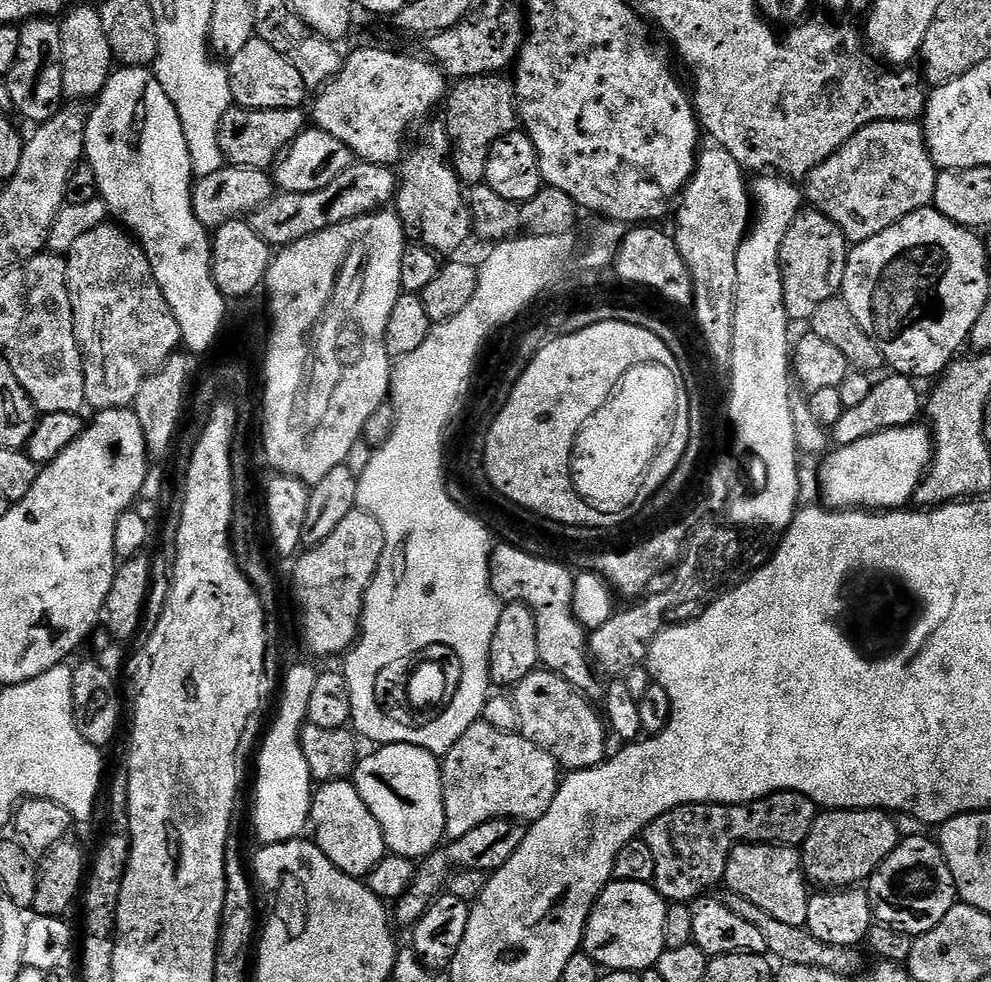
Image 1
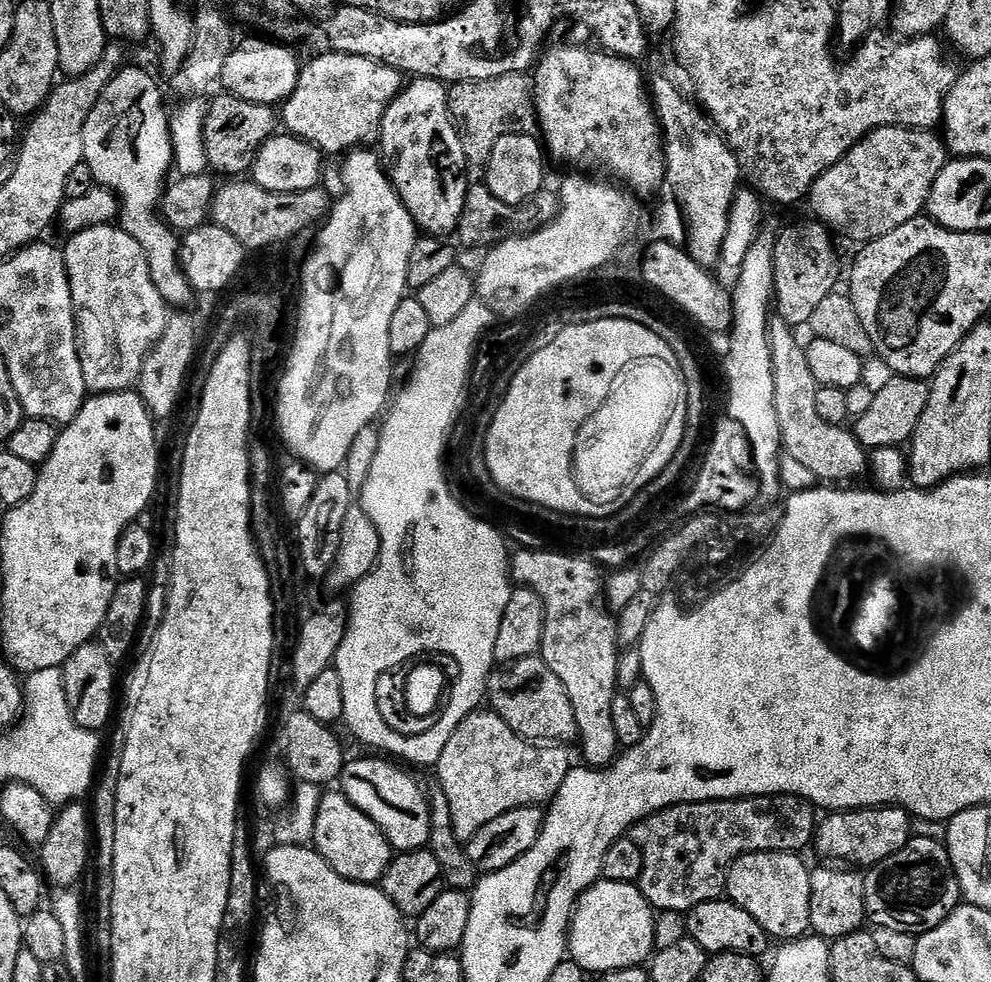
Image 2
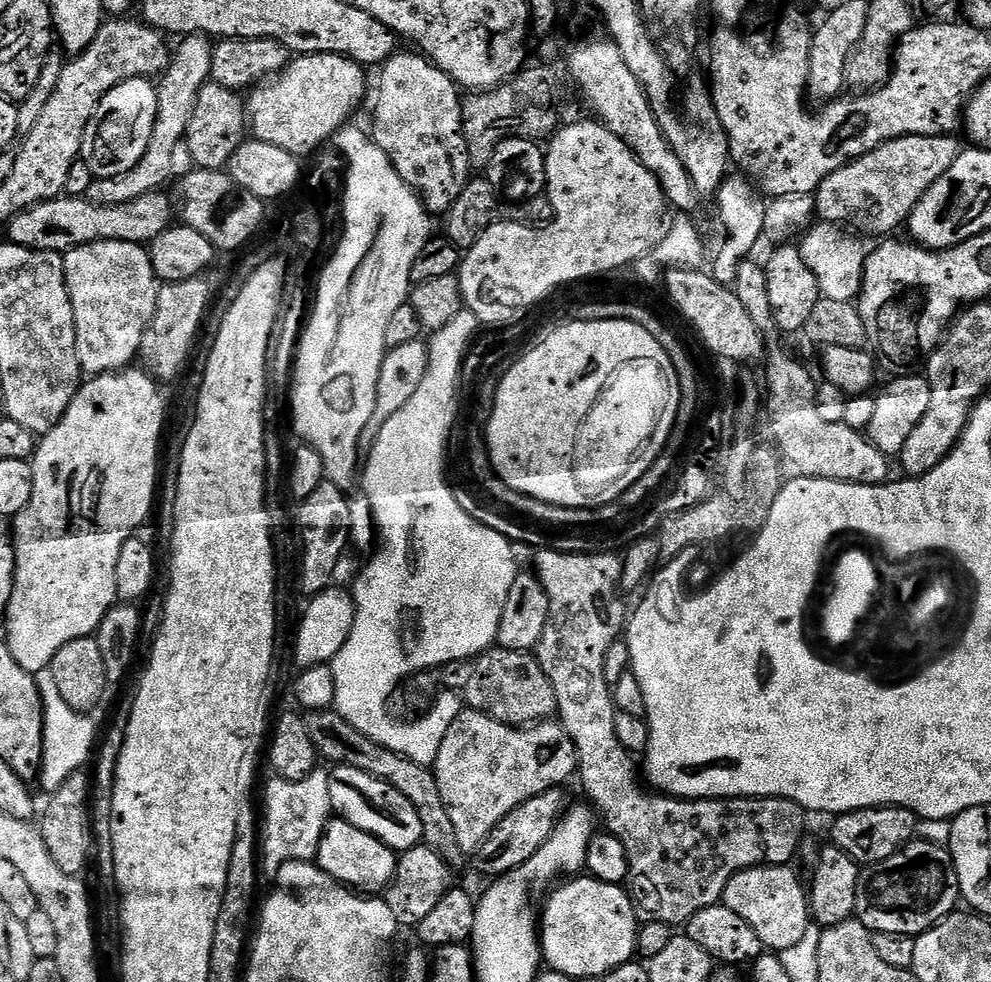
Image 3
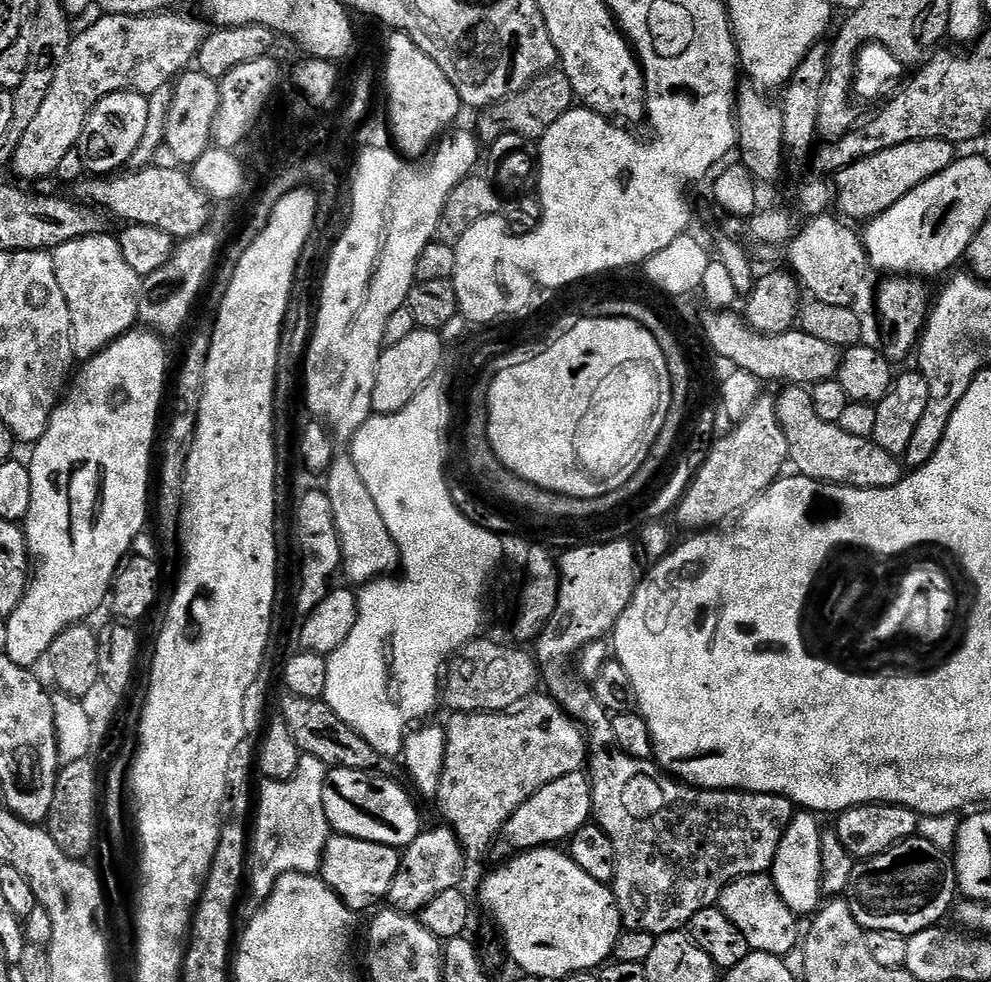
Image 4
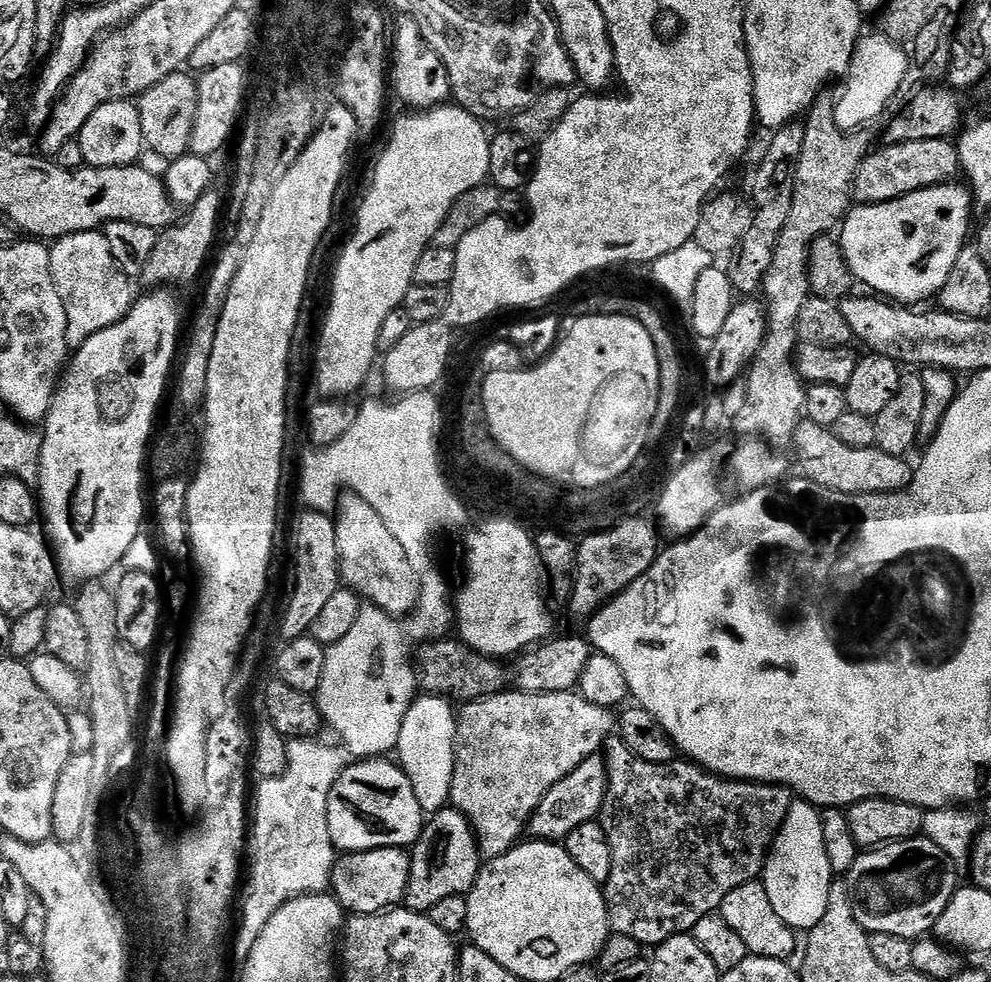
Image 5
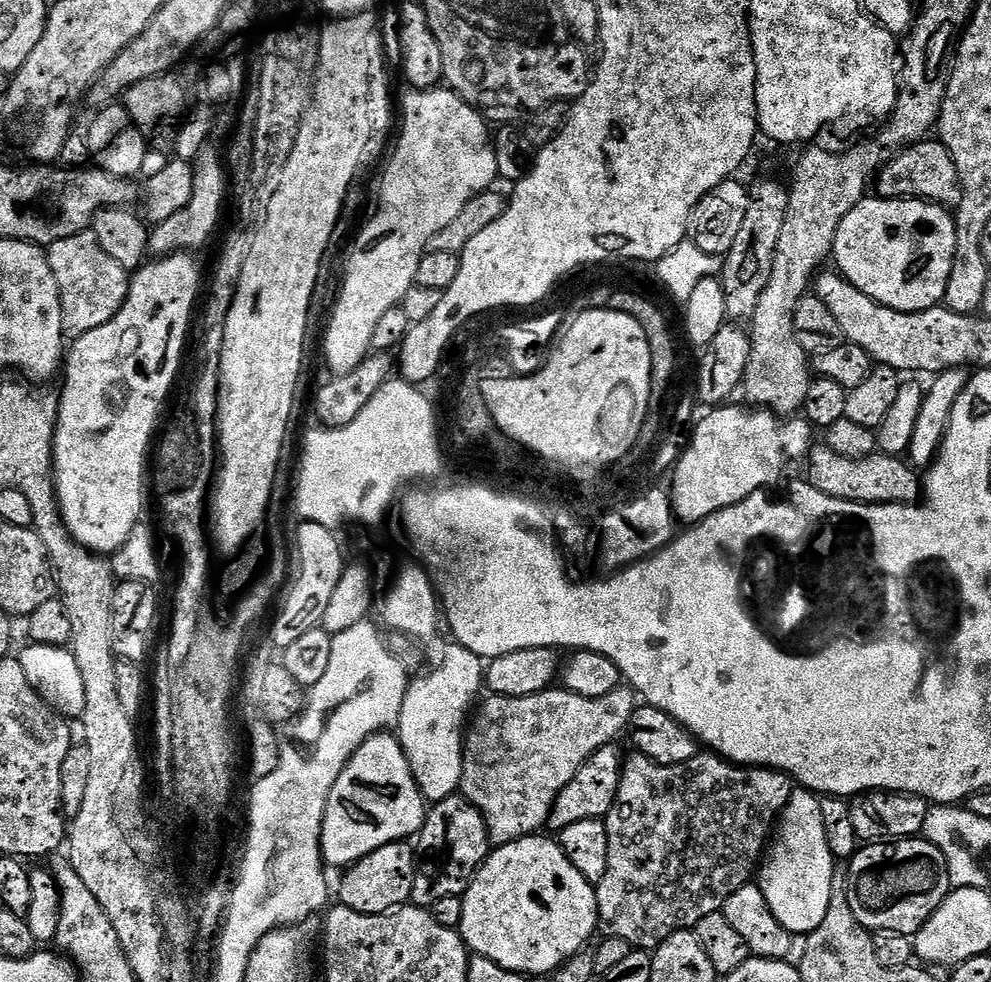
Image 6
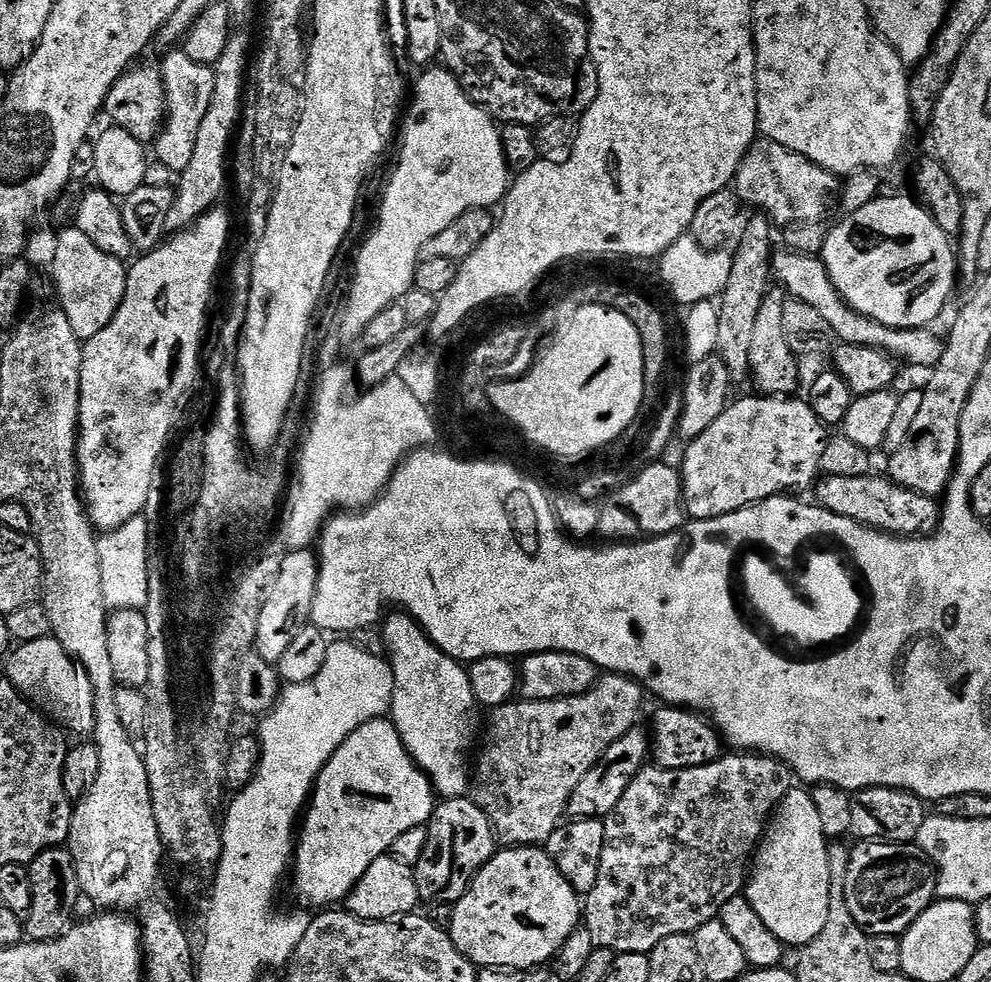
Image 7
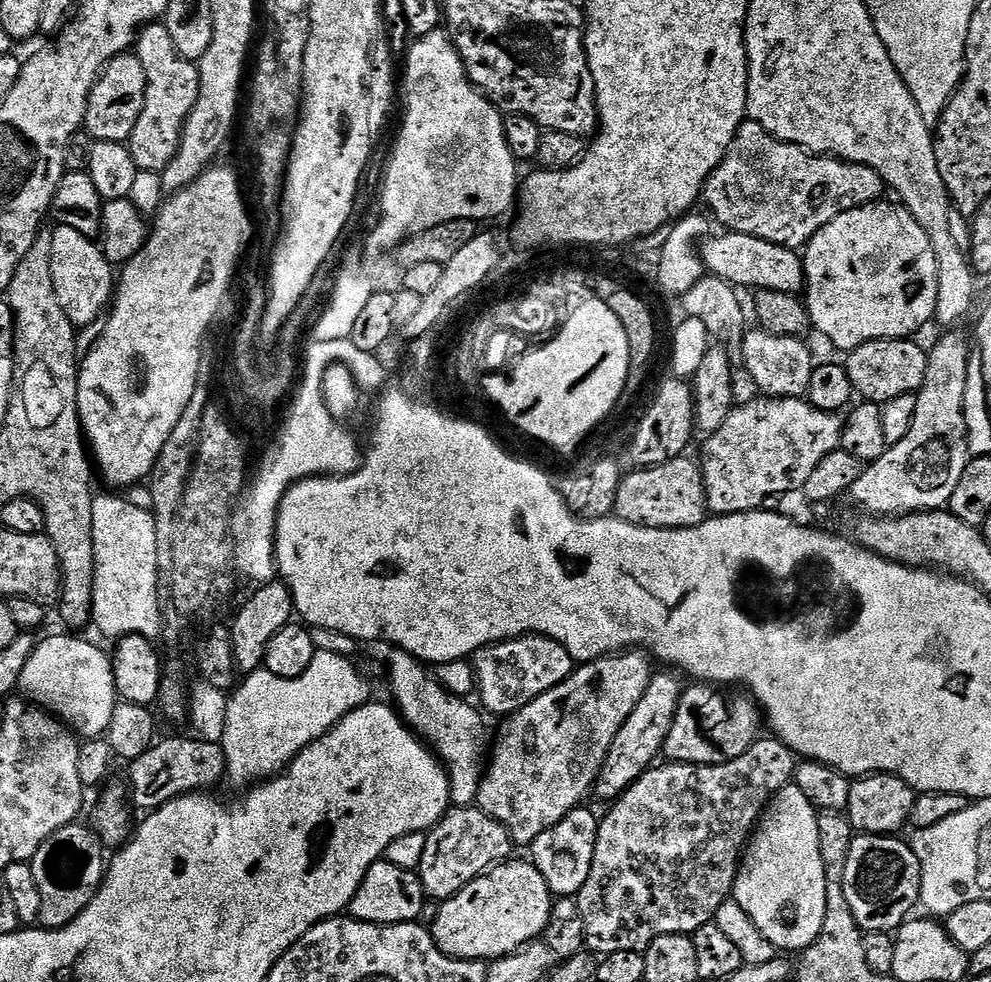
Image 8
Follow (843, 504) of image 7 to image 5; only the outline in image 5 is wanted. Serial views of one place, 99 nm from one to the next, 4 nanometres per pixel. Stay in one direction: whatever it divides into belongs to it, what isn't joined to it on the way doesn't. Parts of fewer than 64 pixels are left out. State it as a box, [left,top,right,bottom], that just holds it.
[794,418,913,494]

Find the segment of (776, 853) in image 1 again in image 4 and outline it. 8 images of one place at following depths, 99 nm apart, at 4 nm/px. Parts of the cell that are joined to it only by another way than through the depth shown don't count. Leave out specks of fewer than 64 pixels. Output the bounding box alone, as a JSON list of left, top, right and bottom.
[718,875,802,958]

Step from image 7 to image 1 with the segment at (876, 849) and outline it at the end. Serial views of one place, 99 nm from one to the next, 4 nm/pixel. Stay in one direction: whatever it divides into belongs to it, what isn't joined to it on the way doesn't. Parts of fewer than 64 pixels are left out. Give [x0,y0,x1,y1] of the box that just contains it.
[866,834,958,938]

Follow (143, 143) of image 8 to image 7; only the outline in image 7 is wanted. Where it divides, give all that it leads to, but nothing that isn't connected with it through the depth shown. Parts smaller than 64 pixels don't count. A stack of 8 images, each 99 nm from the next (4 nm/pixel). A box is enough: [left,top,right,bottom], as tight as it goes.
[154,48,216,174]

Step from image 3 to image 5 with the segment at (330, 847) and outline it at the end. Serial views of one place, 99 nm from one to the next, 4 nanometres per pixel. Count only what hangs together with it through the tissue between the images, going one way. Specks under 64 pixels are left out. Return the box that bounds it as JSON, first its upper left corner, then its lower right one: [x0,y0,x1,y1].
[331,848,411,916]

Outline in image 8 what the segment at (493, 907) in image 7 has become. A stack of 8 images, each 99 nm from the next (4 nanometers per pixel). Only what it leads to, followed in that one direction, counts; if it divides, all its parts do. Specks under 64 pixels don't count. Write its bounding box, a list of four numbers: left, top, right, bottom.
[430,858,554,962]

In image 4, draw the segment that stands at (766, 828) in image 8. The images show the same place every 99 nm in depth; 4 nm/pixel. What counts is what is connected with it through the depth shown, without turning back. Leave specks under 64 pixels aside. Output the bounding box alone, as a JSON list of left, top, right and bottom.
[770,810,822,918]

